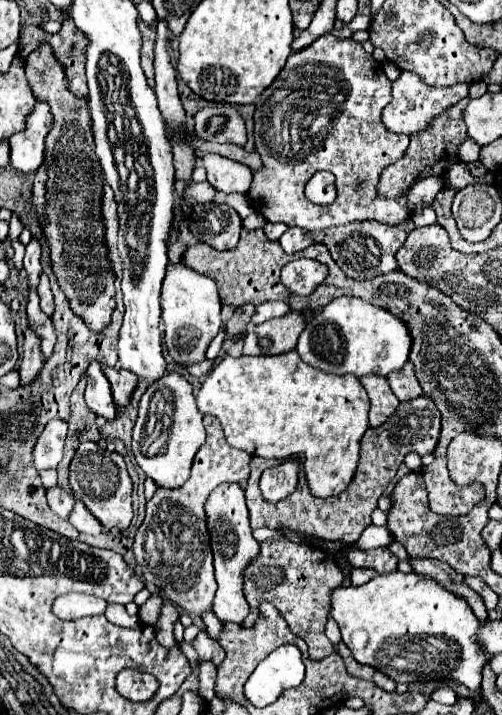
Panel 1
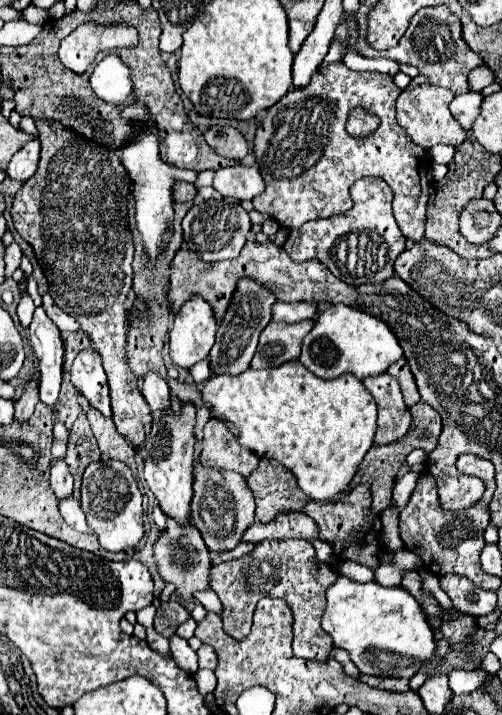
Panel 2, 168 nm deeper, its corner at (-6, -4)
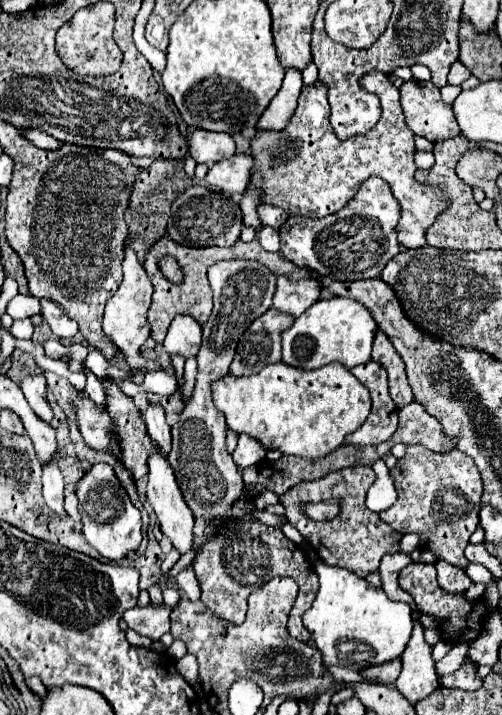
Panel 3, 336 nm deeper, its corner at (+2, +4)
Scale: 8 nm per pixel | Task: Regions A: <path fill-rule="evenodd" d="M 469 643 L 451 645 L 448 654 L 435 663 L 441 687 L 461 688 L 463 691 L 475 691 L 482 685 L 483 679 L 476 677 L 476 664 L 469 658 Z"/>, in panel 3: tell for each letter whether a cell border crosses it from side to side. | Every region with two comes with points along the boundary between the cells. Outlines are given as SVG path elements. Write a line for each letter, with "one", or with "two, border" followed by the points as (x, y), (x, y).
A: two, border (470, 661), (452, 673), (444, 674), (440, 677)

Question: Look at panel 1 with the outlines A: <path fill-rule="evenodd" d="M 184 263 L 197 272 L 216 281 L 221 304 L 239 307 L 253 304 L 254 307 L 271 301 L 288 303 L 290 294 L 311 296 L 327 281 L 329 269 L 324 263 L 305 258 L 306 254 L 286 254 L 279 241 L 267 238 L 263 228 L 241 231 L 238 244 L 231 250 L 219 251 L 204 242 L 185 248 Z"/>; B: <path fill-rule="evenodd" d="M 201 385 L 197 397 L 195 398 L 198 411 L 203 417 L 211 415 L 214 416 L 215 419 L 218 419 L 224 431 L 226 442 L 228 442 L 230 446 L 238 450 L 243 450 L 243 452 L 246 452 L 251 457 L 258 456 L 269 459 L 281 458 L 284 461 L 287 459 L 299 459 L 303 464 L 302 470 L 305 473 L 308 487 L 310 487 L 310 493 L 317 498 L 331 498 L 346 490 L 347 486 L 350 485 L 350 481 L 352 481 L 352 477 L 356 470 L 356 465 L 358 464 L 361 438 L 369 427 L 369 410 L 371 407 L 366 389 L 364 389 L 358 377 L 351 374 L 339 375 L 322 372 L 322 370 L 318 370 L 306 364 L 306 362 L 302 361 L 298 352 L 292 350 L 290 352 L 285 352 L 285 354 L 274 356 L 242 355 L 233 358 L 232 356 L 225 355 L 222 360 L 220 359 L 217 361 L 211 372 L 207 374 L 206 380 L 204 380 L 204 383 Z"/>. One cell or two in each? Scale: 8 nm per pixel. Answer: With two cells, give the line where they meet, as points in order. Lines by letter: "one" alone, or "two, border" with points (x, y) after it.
A: two, border (304, 257), (295, 258), (287, 262), (280, 269), (281, 282), (291, 293)
B: one

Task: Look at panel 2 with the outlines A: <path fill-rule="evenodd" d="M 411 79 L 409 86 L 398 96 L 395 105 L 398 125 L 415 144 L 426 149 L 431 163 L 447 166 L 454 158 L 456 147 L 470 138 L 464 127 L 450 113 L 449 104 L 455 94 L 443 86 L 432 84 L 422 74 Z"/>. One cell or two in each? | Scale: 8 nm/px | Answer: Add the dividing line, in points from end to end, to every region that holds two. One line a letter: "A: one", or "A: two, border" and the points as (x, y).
A: two, border (455, 148), (445, 143), (436, 143), (426, 150)

